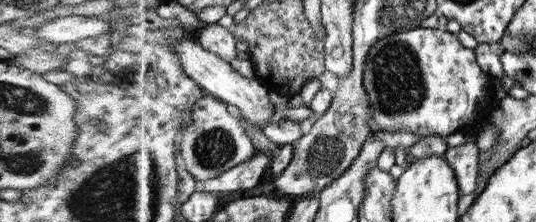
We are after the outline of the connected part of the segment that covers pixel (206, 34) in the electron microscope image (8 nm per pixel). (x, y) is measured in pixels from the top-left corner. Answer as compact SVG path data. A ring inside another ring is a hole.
M219 22L206 25L199 31L198 37L205 48L216 52L229 62L239 57L238 38L233 29L225 28Z

